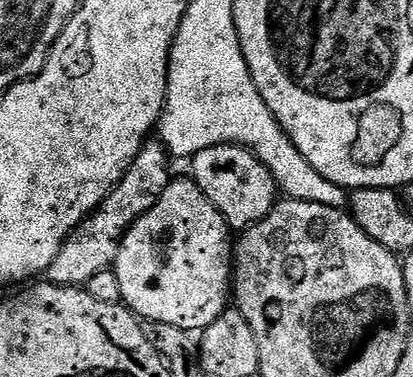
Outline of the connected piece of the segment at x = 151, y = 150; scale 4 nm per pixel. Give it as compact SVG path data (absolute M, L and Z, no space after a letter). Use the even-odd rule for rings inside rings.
M145 141L131 164L130 177L127 179L128 187L126 187L126 182L119 192L107 194L103 202L68 235L68 239L62 244L62 248L54 256L52 263L48 265L47 281L56 286L80 288L88 282L90 276L94 276L94 272L109 269L115 263L120 251L120 242L124 239L124 231L154 205L157 196L168 185L170 181L168 162L170 163L170 155L159 141Z

